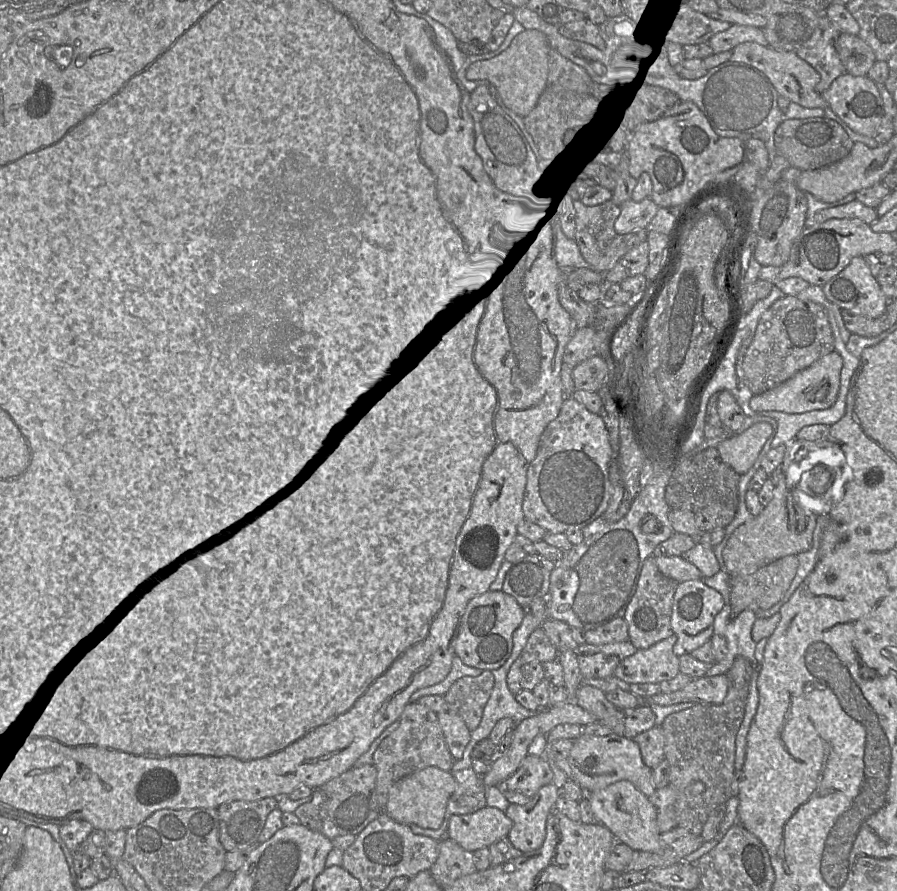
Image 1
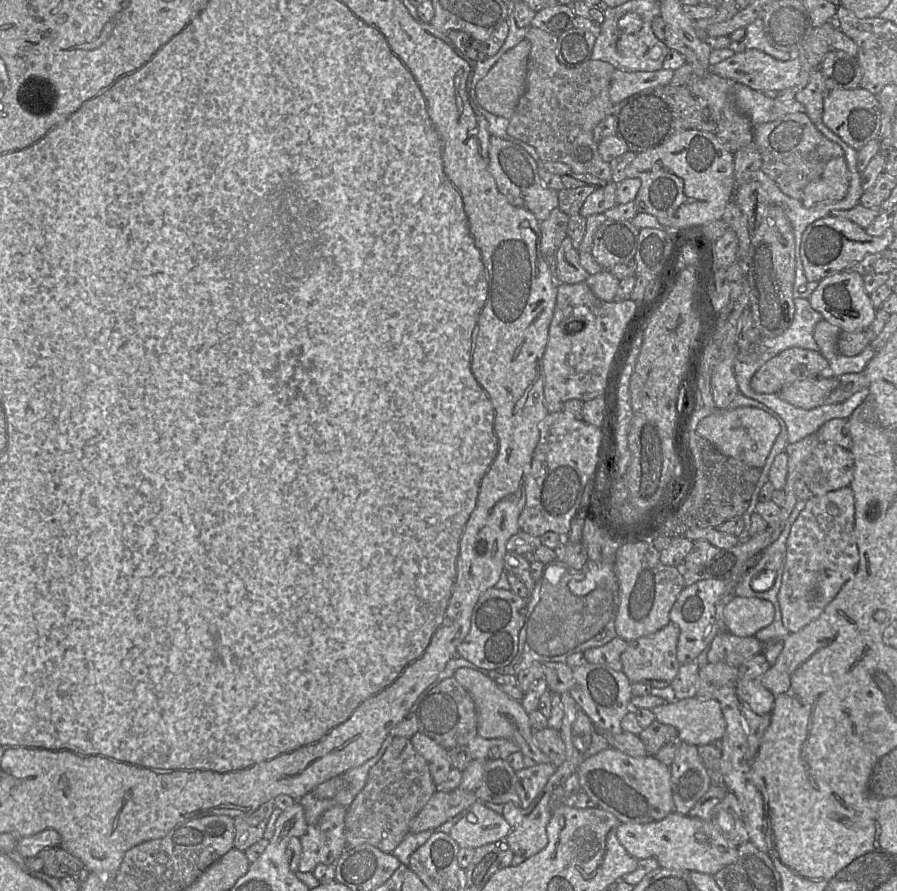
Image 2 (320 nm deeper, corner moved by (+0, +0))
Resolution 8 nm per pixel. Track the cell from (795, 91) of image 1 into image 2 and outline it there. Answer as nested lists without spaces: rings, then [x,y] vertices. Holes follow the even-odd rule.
[[[749,49],[713,65],[711,70],[757,91],[781,91],[797,85],[800,62],[796,56],[781,61],[758,49]]]

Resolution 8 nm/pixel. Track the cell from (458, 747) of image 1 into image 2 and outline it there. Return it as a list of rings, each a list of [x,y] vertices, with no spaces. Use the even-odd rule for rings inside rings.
[[[420,731],[410,740],[414,749],[427,761],[435,785],[442,784],[452,769],[447,750]]]

